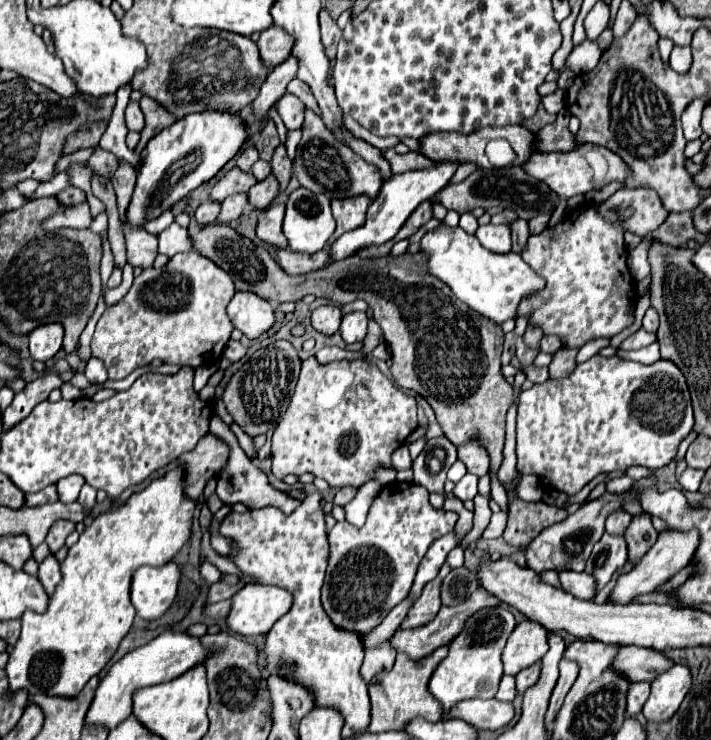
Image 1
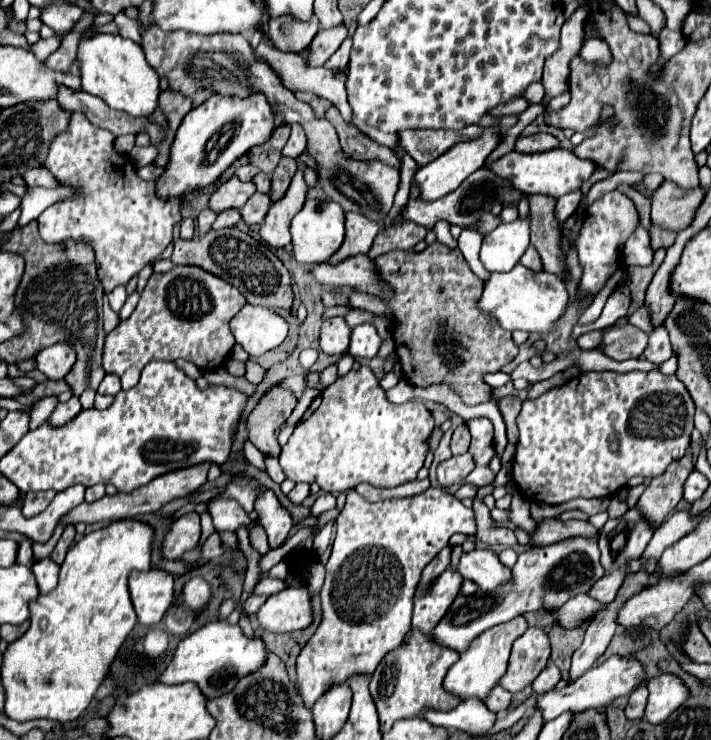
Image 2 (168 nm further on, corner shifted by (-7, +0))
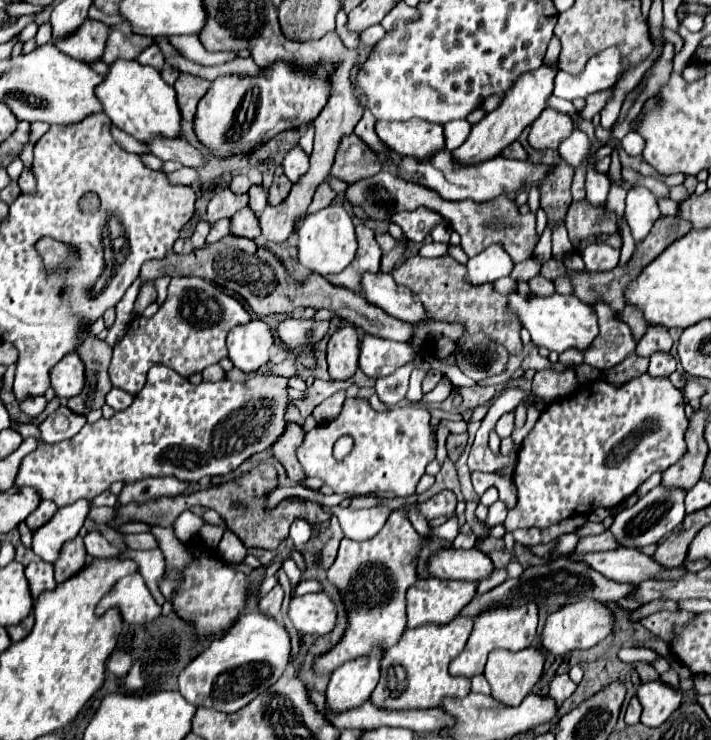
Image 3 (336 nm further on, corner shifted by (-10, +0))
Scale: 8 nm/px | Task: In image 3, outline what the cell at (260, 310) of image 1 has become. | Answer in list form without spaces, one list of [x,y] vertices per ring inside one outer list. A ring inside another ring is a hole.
[[[252,320],[250,324],[236,326],[228,332],[228,358],[234,368],[244,374],[256,372],[270,360],[270,350],[274,346],[274,334],[262,320]]]

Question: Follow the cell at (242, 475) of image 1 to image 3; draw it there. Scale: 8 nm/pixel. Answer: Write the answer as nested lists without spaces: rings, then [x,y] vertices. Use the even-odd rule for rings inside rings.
[[[292,558],[284,560],[282,570],[286,572],[286,576],[288,576],[288,580],[290,580],[290,596],[296,596],[296,586],[298,586],[298,582],[300,582],[300,570],[298,570],[296,562],[294,562]]]

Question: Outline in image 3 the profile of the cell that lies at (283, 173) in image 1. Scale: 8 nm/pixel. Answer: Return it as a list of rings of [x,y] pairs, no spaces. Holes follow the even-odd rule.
[[[278,166],[276,172],[274,172],[274,182],[272,182],[270,190],[268,190],[268,204],[270,204],[270,206],[278,206],[278,204],[288,196],[290,188],[292,188],[290,180],[284,176],[282,166]]]

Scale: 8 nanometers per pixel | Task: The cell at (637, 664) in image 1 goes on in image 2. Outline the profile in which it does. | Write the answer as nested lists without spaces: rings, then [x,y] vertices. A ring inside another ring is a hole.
[[[611,656],[603,664],[597,664],[591,670],[587,670],[577,682],[567,684],[561,690],[551,690],[551,692],[539,696],[537,708],[543,710],[545,722],[551,720],[551,718],[557,718],[565,710],[583,712],[583,710],[589,710],[589,708],[599,708],[599,706],[605,706],[605,704],[609,704],[611,700],[615,700],[619,696],[625,696],[625,694],[633,692],[639,684],[645,682],[645,678],[647,678],[645,666],[639,660],[623,658],[623,656]]]

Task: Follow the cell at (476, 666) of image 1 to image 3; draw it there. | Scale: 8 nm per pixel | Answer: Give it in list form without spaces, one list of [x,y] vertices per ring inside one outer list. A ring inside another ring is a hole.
[[[520,604],[514,608],[492,608],[490,612],[484,612],[474,622],[474,630],[472,630],[462,654],[450,662],[450,674],[466,676],[466,678],[482,674],[486,658],[492,650],[496,650],[496,648],[516,650],[516,648],[532,646],[532,640],[536,636],[536,626],[538,626],[538,606],[536,604]]]

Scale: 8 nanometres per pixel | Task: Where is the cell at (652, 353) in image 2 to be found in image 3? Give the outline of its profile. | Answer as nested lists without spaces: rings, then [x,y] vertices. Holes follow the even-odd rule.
[[[656,352],[650,358],[648,374],[654,378],[668,378],[676,370],[676,360],[668,352]]]

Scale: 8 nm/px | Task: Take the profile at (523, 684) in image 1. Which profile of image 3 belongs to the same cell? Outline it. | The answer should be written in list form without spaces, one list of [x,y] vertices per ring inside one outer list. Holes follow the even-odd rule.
[[[560,674],[560,676],[556,676],[556,678],[552,680],[552,684],[550,684],[550,696],[552,696],[556,702],[562,704],[566,698],[570,698],[570,696],[574,694],[576,688],[578,688],[578,684],[572,682],[572,680],[568,678],[568,674]]]

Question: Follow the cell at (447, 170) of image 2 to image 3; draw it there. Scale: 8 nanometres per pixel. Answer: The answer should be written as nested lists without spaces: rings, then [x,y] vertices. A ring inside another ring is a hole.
[[[542,64],[542,68],[538,68],[534,72],[524,72],[522,76],[518,76],[518,80],[514,82],[514,88],[510,88],[510,92],[506,92],[502,96],[498,108],[492,110],[490,114],[486,114],[478,124],[474,124],[466,142],[452,152],[454,160],[460,164],[478,164],[478,162],[498,156],[548,106],[548,98],[552,96],[552,90],[554,90],[554,76],[558,72],[560,72],[558,64]]]

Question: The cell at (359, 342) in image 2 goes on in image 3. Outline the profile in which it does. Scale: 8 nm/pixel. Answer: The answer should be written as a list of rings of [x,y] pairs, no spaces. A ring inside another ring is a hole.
[[[364,336],[360,344],[360,370],[368,378],[384,378],[414,360],[416,352],[410,344]]]

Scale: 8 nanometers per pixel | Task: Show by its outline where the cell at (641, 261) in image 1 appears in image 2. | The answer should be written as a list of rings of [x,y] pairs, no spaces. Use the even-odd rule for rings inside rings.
[[[624,183],[619,184],[616,190],[625,194],[628,198],[633,200],[637,210],[640,212],[641,224],[647,230],[647,232],[649,232],[651,225],[650,219],[651,200],[648,197],[632,189],[631,186]]]

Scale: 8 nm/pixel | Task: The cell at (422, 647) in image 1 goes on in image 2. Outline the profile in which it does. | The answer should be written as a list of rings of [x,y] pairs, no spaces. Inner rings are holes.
[[[597,530],[597,536],[591,536],[591,540],[575,536],[571,540],[561,540],[559,544],[531,546],[527,552],[519,554],[517,564],[513,566],[511,584],[501,586],[493,592],[479,590],[471,596],[459,594],[451,604],[451,608],[447,610],[447,614],[441,618],[441,622],[433,628],[431,638],[441,646],[463,652],[471,644],[471,640],[475,640],[479,634],[501,622],[509,622],[515,616],[521,616],[523,612],[529,610],[559,608],[573,594],[587,592],[587,588],[591,588],[591,584],[605,574],[605,570],[599,564],[599,548],[597,548],[599,536],[601,530]]]

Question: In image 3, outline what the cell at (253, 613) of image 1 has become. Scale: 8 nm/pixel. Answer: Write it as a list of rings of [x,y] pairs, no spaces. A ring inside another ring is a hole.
[[[306,594],[290,600],[290,620],[302,634],[324,636],[336,626],[336,606],[328,594]]]

